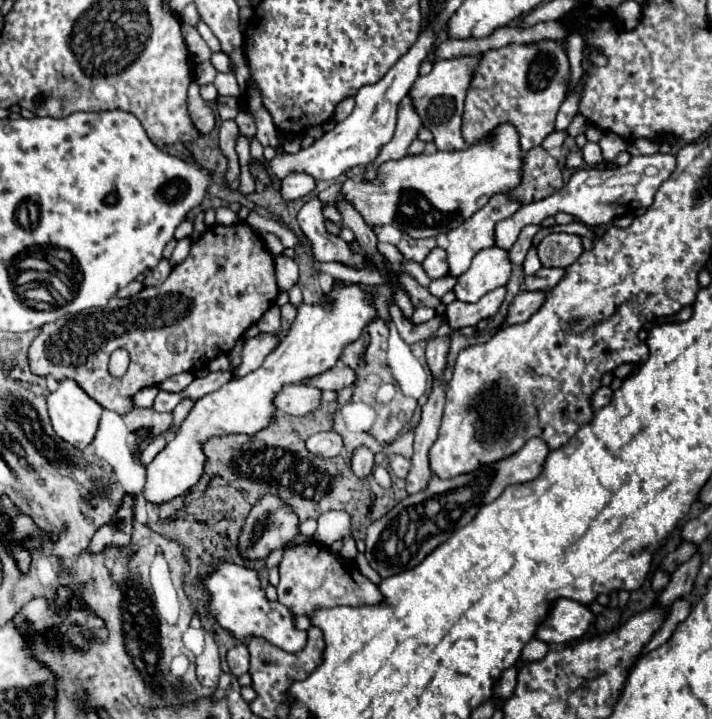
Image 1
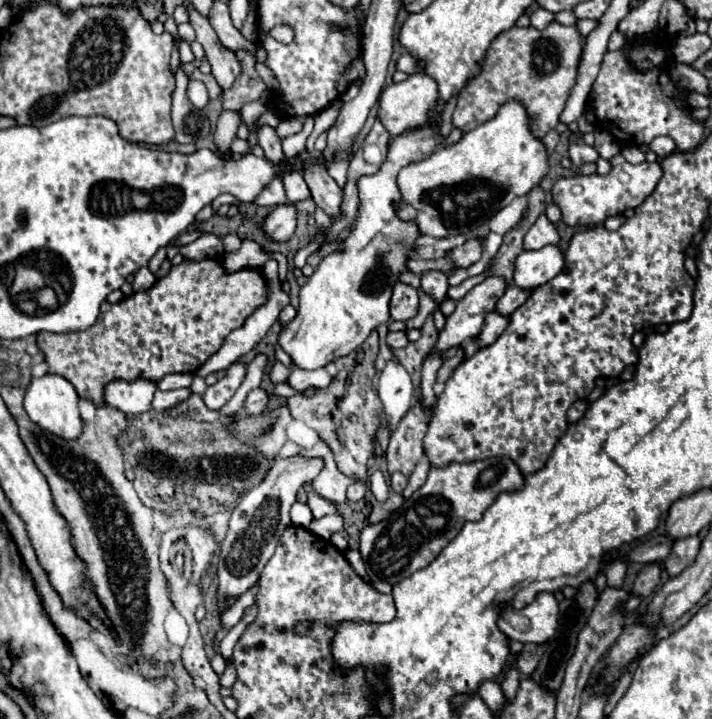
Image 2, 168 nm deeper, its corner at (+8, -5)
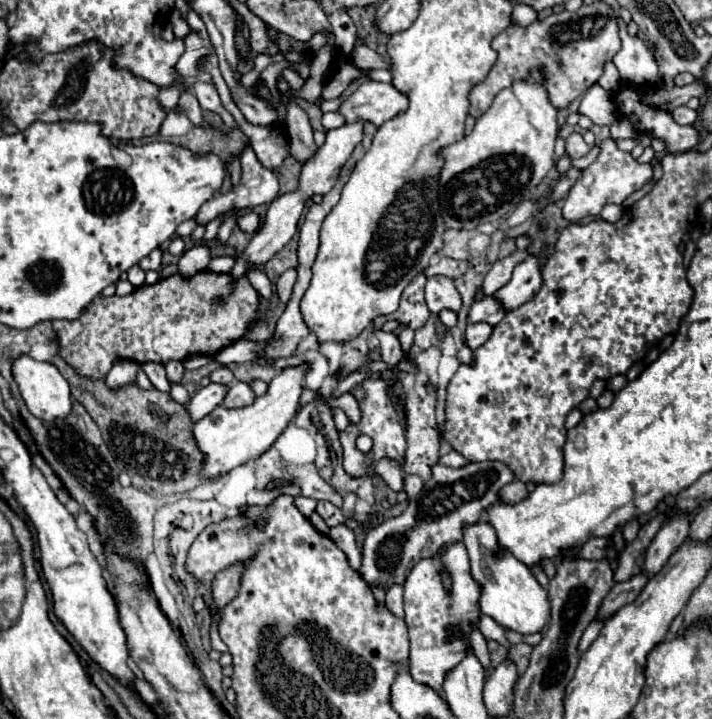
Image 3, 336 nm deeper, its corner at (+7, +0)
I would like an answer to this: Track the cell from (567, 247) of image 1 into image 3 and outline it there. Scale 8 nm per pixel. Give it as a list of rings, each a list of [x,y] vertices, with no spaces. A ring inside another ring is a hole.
[[[529,256],[525,262],[517,264],[513,270],[513,276],[509,284],[505,284],[501,290],[493,294],[493,300],[501,304],[505,312],[515,310],[517,306],[525,304],[537,290],[541,288],[541,266],[535,256]]]

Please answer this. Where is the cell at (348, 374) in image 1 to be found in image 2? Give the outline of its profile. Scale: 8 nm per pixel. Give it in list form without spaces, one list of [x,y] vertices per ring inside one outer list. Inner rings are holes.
[[[274,361],[272,369],[270,369],[270,379],[274,383],[288,383],[288,377],[290,377],[290,369],[286,365],[282,365],[280,361]]]

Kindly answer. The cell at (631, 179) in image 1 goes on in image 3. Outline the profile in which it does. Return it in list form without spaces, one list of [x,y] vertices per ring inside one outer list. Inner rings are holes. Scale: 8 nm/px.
[[[611,138],[603,140],[599,148],[601,152],[597,160],[583,170],[581,178],[575,182],[575,186],[569,190],[569,196],[563,202],[563,216],[569,222],[579,222],[583,218],[597,216],[605,204],[623,204],[627,196],[643,188],[653,176],[651,164],[639,164],[629,152],[619,150]]]

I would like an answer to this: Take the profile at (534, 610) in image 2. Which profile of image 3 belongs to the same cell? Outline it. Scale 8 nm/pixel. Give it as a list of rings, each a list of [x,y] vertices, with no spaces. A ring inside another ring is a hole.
[[[475,522],[473,526],[465,526],[463,544],[469,554],[471,576],[481,586],[479,594],[479,610],[499,622],[503,628],[509,628],[519,634],[541,632],[549,622],[549,600],[547,592],[535,580],[531,570],[519,562],[511,552],[503,550],[497,542],[497,534],[489,522]]]

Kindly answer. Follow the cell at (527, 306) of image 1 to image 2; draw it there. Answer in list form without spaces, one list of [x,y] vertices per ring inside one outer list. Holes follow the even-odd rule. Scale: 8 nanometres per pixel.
[[[496,311],[488,313],[486,315],[486,321],[484,321],[484,327],[480,331],[482,347],[494,343],[496,337],[500,337],[504,333],[504,329],[508,327],[508,323],[510,323],[510,317],[508,315],[496,315]]]

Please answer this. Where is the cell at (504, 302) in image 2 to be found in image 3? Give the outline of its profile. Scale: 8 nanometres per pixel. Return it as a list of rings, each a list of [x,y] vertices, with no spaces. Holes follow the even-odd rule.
[[[485,296],[477,302],[473,302],[469,314],[467,314],[467,324],[475,324],[475,322],[485,322],[489,326],[495,326],[501,322],[501,318],[505,316],[505,312],[501,310],[501,306],[491,298]]]

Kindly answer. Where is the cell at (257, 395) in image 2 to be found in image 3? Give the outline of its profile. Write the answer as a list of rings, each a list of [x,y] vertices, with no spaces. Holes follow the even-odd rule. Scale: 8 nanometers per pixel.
[[[235,382],[233,386],[231,386],[231,390],[227,392],[227,396],[223,398],[223,406],[225,408],[243,408],[243,406],[247,406],[247,404],[251,404],[255,400],[255,394],[253,394],[253,390],[249,388],[249,384],[245,384],[245,382]]]

